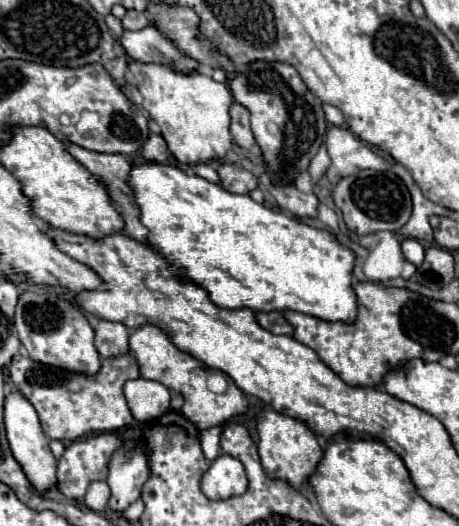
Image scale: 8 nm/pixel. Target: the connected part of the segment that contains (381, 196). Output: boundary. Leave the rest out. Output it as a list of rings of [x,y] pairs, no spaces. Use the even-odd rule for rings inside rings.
[[[358,171],[354,175],[348,175],[340,179],[340,183],[334,187],[334,203],[344,215],[344,223],[348,229],[352,229],[358,235],[368,235],[376,231],[400,231],[402,225],[406,225],[410,211],[412,211],[412,201],[410,195],[398,175],[392,171]]]

